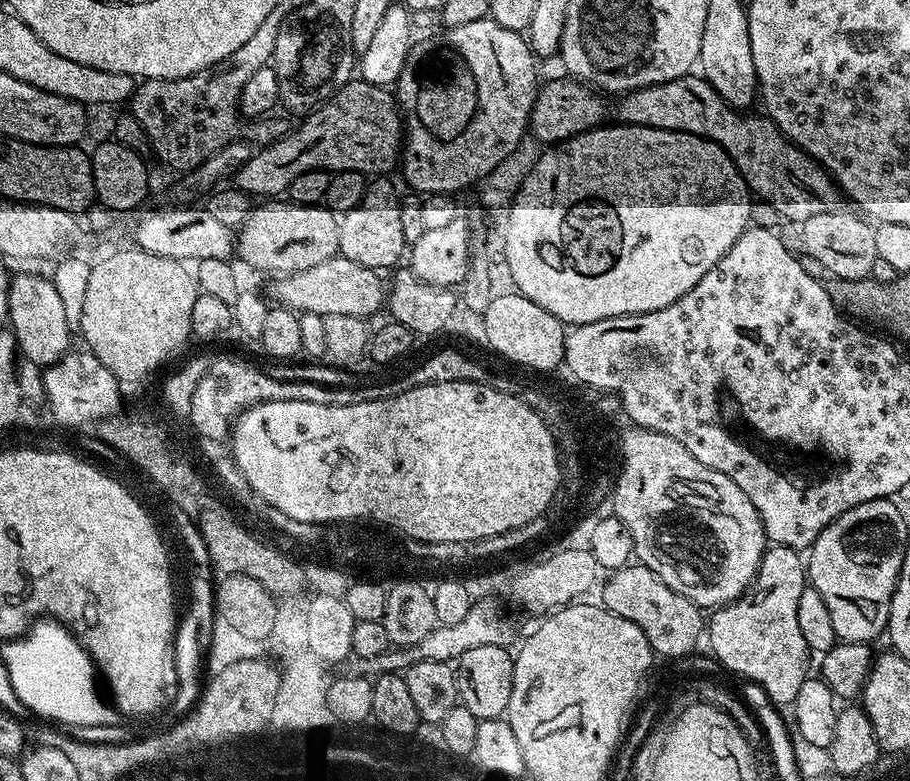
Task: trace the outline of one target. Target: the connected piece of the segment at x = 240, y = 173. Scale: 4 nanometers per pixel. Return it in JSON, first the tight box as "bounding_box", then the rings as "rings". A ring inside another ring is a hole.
{"bounding_box":[234,78,402,198],"rings":[[[359,78],[353,79],[339,92],[335,92],[325,104],[313,108],[301,120],[304,121],[289,136],[281,135],[272,143],[253,151],[250,159],[237,170],[234,177],[235,187],[242,189],[252,198],[257,198],[256,196],[280,198],[289,191],[291,183],[299,175],[306,174],[308,171],[323,169],[329,174],[338,172],[388,174],[395,164],[397,167],[398,157],[402,152],[402,116],[398,111],[393,93],[388,88],[379,88]]]}

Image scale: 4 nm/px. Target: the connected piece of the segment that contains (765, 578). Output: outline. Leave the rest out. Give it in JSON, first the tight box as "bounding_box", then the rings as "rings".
{"bounding_box":[706,544,810,706],"rings":[[[781,544],[769,547],[744,595],[715,609],[706,624],[706,644],[708,640],[713,654],[730,671],[745,676],[745,681],[760,684],[777,706],[796,700],[802,682],[810,676],[810,653],[798,627],[798,598],[805,586],[806,564],[801,553]]]}

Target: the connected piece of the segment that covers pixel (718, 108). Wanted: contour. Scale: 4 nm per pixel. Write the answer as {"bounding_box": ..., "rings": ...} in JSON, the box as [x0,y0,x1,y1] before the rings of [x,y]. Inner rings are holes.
{"bounding_box":[616,74,837,222],"rings":[[[699,74],[637,88],[635,92],[621,95],[619,100],[616,112],[620,116],[617,117],[625,124],[689,132],[692,136],[713,140],[736,163],[740,177],[748,184],[749,193],[774,206],[785,221],[803,222],[814,214],[830,212],[837,207],[837,185],[821,164],[793,144],[771,119],[763,115],[748,116],[752,114],[731,108]]]}

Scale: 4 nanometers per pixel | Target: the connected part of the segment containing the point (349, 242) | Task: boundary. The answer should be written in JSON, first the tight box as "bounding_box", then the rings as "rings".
{"bounding_box":[339,178,406,270],"rings":[[[388,178],[373,179],[368,191],[364,194],[364,201],[354,210],[343,213],[339,217],[339,222],[339,255],[377,270],[385,270],[384,268],[388,267],[391,269],[401,263],[400,255],[403,252],[405,255],[406,245],[402,234],[400,200],[392,197],[392,184]]]}

